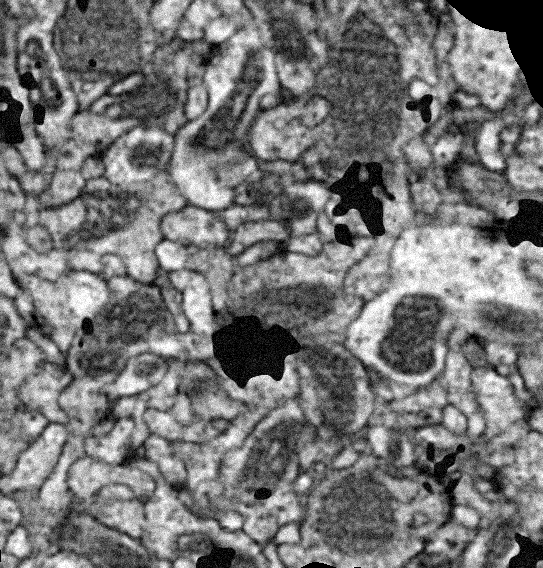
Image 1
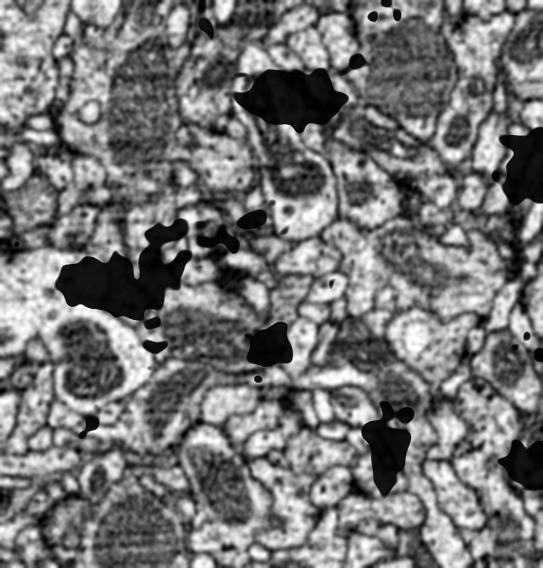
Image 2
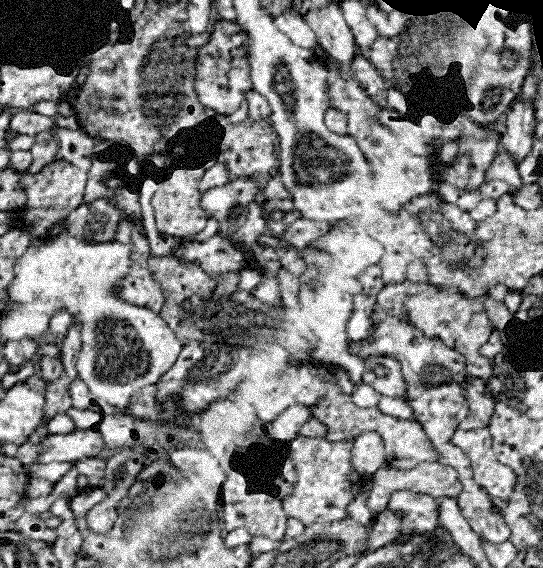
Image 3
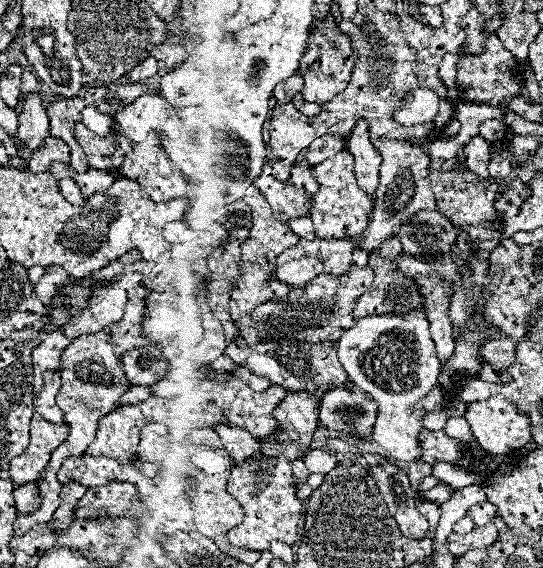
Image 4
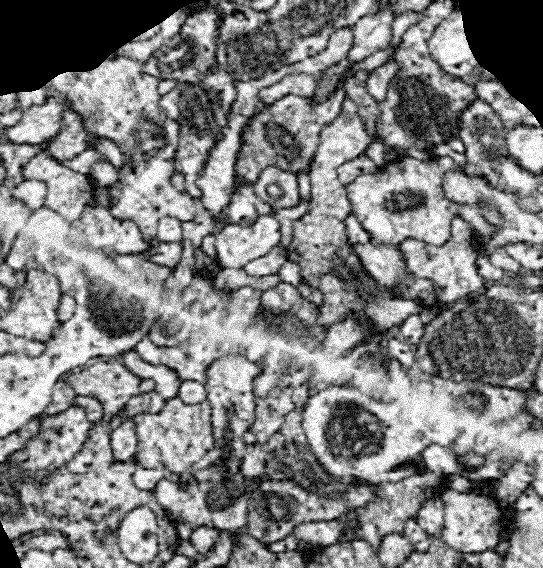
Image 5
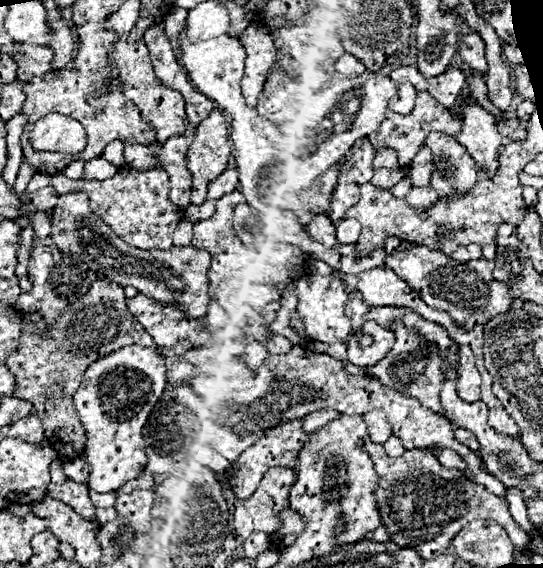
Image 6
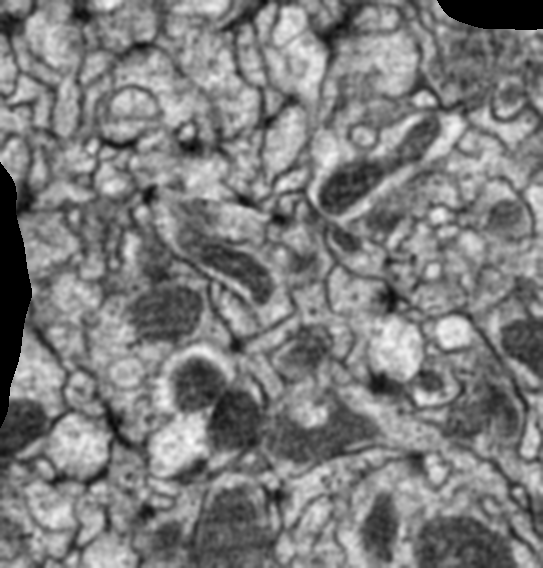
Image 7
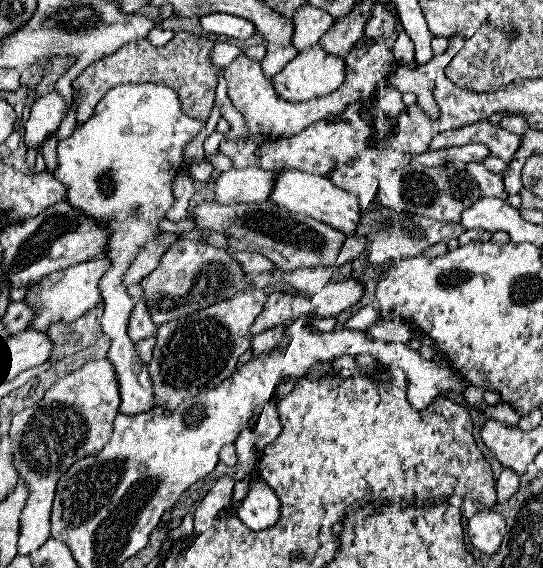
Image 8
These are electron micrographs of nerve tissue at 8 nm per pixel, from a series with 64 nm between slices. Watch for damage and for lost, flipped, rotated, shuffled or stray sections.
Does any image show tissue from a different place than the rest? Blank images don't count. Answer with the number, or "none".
8

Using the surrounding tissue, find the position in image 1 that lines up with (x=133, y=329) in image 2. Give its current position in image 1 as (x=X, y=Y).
(x=367, y=304)

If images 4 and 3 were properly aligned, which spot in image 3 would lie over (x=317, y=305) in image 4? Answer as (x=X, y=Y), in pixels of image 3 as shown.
(x=197, y=302)

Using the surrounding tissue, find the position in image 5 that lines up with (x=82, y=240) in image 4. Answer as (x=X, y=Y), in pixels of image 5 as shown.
(x=149, y=139)

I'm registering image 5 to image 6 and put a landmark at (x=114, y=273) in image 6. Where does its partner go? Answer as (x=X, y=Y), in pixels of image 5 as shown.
(x=238, y=457)

